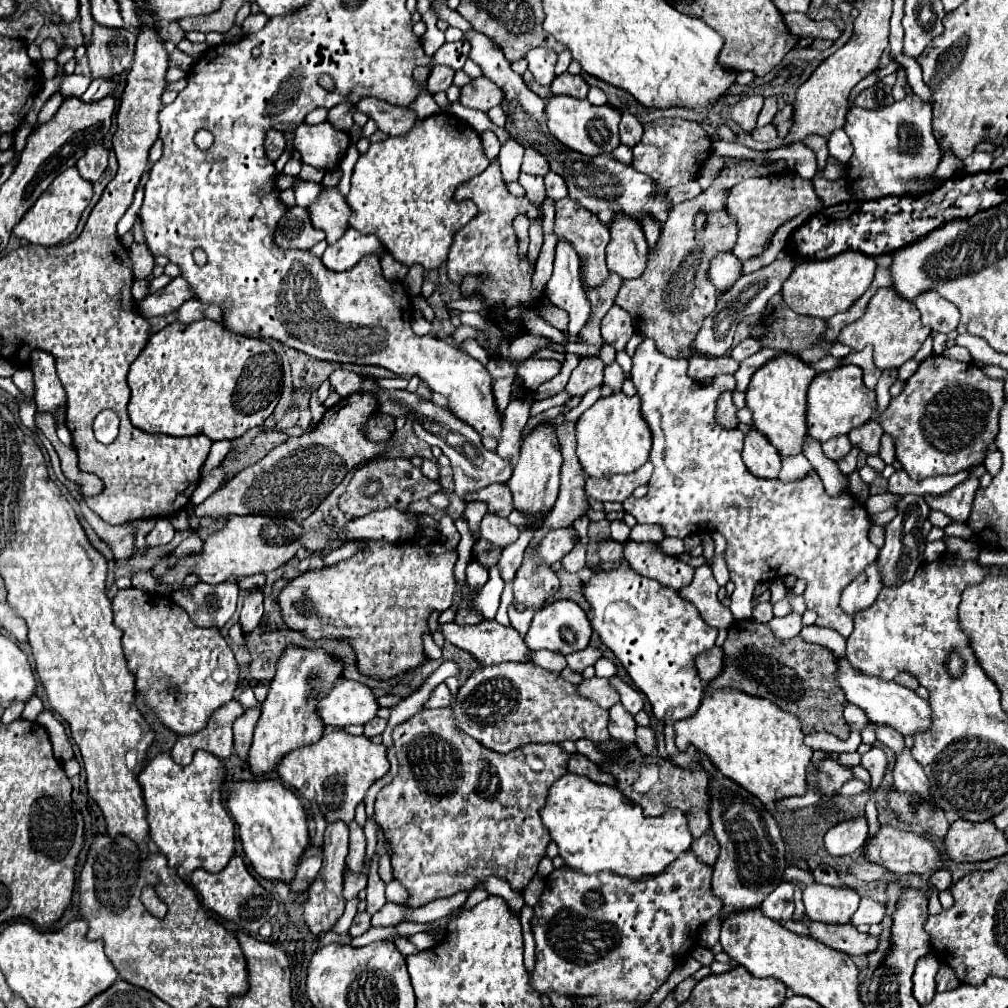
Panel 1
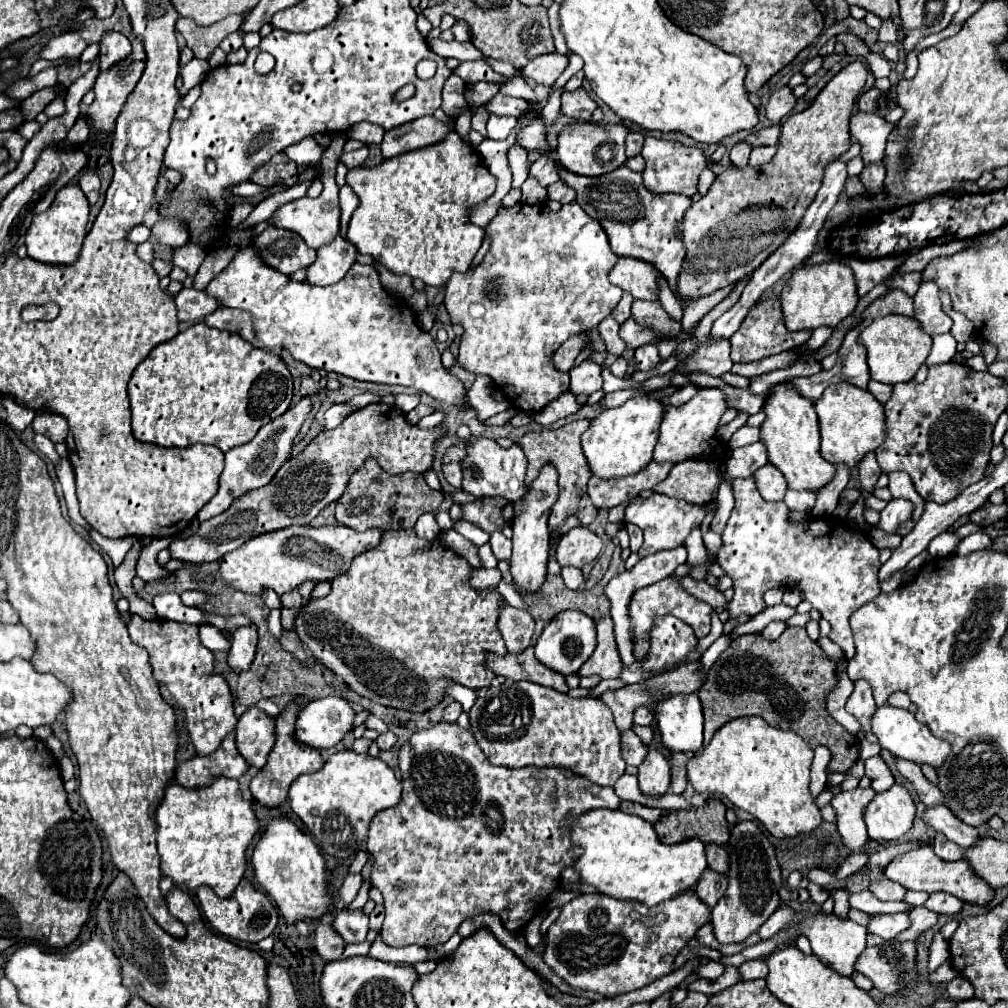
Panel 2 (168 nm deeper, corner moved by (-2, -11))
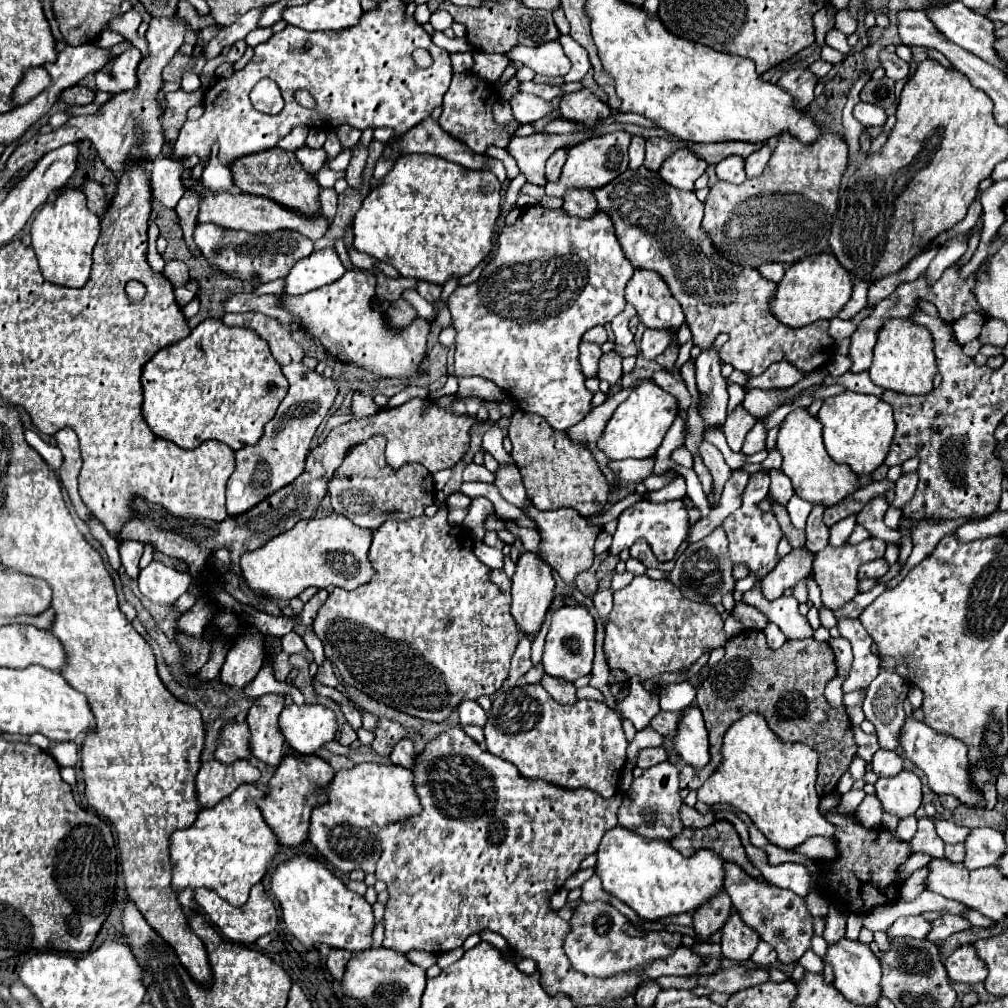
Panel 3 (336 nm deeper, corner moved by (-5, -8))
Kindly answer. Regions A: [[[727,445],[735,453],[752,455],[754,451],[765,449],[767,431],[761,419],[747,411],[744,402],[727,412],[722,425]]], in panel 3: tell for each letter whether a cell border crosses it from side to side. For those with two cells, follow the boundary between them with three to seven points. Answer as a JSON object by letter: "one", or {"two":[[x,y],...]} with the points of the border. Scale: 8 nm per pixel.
{"A":{"two":[[757,420],[745,435],[740,451]]}}

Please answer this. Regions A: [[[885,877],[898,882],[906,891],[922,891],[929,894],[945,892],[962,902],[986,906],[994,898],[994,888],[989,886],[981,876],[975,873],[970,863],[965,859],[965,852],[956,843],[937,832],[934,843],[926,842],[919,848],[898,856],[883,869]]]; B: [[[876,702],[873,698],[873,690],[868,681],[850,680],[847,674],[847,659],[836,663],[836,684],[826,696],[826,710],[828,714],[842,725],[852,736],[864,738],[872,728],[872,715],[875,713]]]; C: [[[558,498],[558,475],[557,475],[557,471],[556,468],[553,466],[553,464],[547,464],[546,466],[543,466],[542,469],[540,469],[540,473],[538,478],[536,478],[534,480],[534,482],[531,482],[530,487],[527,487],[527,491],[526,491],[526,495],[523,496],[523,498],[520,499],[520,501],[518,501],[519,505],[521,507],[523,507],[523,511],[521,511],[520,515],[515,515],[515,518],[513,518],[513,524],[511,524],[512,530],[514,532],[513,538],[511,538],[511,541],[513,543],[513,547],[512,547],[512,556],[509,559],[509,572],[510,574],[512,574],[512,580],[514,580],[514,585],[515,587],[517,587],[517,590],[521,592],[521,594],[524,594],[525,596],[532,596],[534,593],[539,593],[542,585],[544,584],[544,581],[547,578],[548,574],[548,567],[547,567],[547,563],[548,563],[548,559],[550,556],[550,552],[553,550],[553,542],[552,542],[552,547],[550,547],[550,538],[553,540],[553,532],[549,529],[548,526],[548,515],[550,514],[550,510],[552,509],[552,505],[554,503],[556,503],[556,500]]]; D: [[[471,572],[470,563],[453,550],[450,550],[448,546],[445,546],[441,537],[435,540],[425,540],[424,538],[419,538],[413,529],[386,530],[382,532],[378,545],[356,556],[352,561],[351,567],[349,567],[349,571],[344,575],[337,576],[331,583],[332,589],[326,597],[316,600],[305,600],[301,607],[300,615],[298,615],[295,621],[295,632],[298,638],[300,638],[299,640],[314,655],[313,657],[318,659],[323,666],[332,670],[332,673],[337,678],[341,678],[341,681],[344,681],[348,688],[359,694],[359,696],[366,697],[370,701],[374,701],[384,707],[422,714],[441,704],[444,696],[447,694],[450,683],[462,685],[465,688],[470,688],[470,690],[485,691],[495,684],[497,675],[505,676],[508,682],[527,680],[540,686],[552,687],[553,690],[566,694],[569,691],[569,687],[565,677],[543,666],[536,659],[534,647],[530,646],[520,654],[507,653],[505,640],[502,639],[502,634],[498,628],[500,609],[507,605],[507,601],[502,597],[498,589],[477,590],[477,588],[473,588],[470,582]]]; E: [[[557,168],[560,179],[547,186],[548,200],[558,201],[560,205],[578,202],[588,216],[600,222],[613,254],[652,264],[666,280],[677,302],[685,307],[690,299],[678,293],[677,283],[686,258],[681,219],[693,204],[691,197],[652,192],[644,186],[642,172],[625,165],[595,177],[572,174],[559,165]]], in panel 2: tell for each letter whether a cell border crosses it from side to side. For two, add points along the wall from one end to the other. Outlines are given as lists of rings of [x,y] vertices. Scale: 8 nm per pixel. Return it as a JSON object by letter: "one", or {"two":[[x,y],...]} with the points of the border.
{"A":{"two":[[932,845],[933,851],[940,858],[945,860],[964,859]]},"B":{"two":[[853,681],[851,693],[845,701],[844,707],[859,722],[860,736]]},"C":"one","D":{"two":[[507,653],[504,655],[489,653],[486,656],[486,664],[496,675]]},"E":{"two":[[560,179],[575,192],[575,201]]}}

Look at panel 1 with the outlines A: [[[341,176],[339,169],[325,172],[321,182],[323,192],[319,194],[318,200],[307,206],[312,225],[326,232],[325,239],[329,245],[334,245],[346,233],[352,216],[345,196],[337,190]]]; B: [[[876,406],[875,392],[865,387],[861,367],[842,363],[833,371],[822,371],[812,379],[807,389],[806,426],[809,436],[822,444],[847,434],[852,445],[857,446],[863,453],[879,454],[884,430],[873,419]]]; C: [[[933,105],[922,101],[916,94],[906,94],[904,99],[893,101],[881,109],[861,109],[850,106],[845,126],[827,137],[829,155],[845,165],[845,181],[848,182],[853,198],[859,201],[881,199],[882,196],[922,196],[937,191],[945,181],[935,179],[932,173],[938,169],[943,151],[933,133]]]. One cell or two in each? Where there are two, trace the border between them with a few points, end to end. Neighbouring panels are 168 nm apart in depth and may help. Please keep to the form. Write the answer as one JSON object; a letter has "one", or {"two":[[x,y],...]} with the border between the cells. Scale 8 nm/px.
{"A":"one","B":{"two":[[872,418],[861,425],[855,426],[848,434]]},"C":{"two":[[844,127],[852,145],[852,154],[846,161],[846,164]]}}

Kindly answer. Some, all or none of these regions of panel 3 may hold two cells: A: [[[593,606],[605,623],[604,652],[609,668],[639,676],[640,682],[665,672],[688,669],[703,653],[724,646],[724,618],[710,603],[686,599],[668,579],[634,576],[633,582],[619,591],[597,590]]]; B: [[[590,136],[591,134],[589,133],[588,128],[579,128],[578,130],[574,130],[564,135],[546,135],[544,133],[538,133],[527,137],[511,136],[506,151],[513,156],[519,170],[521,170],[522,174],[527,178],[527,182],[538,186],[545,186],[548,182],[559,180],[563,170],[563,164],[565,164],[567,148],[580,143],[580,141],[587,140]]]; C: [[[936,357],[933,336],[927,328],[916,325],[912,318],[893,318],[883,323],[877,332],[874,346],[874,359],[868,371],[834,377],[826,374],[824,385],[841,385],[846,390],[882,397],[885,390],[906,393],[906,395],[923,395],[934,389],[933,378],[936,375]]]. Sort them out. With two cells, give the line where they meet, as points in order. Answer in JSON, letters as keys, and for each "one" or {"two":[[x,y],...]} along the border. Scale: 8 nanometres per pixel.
{"A":{"two":[[614,592],[612,596],[613,605],[606,622]]},"B":{"two":[[566,148],[557,148],[545,160],[544,176],[547,182]]},"C":{"two":[[868,371],[869,377],[876,384],[886,389]]}}

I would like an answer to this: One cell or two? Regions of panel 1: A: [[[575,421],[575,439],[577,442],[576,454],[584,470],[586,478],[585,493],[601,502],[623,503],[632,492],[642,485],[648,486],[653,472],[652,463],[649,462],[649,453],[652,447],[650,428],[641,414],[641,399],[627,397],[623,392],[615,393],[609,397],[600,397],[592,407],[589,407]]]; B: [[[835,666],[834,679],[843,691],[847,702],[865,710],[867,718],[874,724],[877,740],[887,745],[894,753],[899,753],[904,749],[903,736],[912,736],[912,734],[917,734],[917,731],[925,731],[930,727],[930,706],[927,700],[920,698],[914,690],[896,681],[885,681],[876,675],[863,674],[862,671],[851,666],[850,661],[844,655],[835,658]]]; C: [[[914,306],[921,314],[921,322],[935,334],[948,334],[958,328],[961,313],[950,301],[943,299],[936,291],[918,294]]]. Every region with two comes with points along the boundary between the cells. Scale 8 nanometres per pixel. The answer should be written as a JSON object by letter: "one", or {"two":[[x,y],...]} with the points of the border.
{"A":{"two":[[648,462],[644,462],[632,472],[626,474],[613,474],[604,478],[587,477]]},"B":{"two":[[873,723],[892,726],[902,736]]},"C":"one"}

